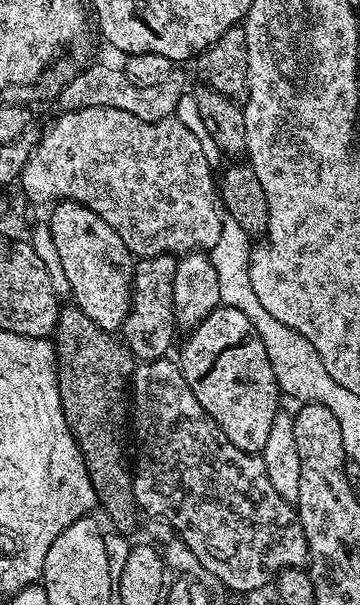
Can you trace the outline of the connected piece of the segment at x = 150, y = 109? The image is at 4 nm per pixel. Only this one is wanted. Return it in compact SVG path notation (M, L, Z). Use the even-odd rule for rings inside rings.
M93 64L90 68L82 67L77 75L73 76L56 93L58 100L65 110L74 108L114 108L127 110L127 114L135 114L143 122L159 122L170 119L179 106L179 98L186 95L185 80L180 74L167 77L159 86L135 86L131 78L127 78L124 67L112 68L109 64Z

